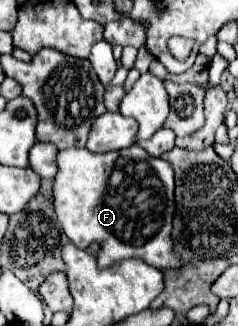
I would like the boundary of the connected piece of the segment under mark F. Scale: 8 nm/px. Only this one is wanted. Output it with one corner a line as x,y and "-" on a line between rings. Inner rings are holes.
133,143
131,147
121,151
109,151
97,155
85,147
63,149
57,153
57,167
59,171
53,181
53,205
57,219
65,235
79,249
87,249
87,245
93,241
101,245
99,267
107,267
115,261
129,257
141,257
157,269
177,269
181,265
179,257
175,257
173,253
173,239
171,239
175,183
173,183
173,169
167,161
151,157
145,149

